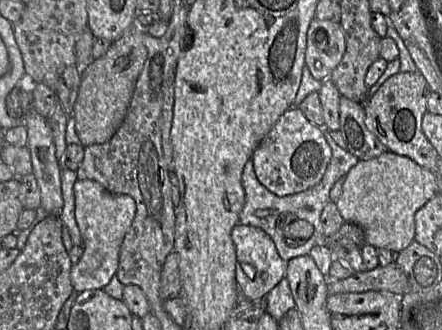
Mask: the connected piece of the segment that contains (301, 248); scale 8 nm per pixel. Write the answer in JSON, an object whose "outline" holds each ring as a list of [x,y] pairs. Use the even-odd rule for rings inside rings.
{"outline":[[[321,127],[325,139],[331,148],[331,158],[325,173],[315,186],[291,195],[277,196],[264,187],[257,179],[251,158],[246,162],[241,182],[245,192],[245,202],[239,214],[238,224],[249,225],[263,230],[273,240],[280,257],[287,263],[289,260],[310,253],[316,245],[324,245],[325,235],[320,224],[320,215],[324,206],[331,201],[330,190],[334,183],[358,163],[358,158],[340,147],[330,134],[328,127]],[[295,220],[304,220],[314,227],[314,232],[306,240],[288,240],[284,235],[284,226]]]}

